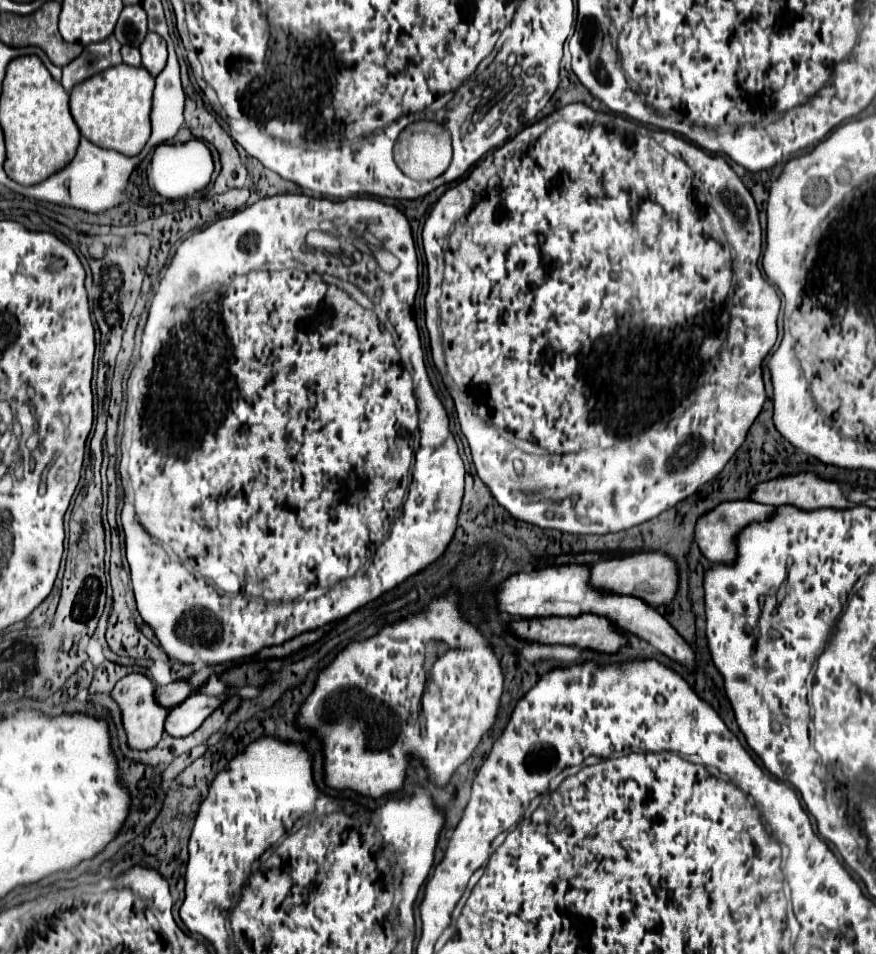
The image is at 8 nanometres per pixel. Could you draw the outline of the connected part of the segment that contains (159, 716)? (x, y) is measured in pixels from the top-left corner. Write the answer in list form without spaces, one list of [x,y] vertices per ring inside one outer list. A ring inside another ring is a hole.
[[[138,672],[128,674],[128,676],[124,676],[122,680],[116,682],[110,696],[122,712],[122,726],[124,726],[124,732],[126,732],[128,746],[132,750],[150,750],[150,748],[154,748],[160,742],[162,734],[164,734],[164,718],[166,718],[168,710],[156,704],[152,682],[144,674],[138,674]]]

